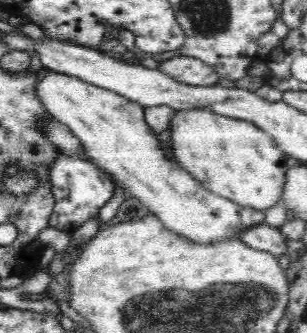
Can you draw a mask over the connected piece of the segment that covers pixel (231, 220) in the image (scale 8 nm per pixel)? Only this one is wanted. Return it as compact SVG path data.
M58 72L44 77L39 82L39 95L45 107L66 127L70 128L78 140L85 156L105 171L108 171L117 182L119 188L127 196L140 200L149 210L149 214L160 220L166 230L178 234L196 244L218 244L232 239L240 239L246 231L264 224L264 211L245 207L226 196L220 196L208 190L184 165L175 154L166 154L160 143L160 132L154 131L145 117L145 107L120 96L116 92L106 90L82 82Z

